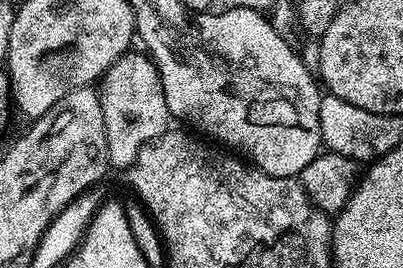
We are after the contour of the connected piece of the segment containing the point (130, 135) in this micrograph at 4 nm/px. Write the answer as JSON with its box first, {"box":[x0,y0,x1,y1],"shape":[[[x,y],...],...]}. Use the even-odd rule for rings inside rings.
{"box":[98,52,170,170],"shape":[[[147,52],[124,53],[104,73],[98,85],[98,92],[102,103],[102,119],[106,127],[108,164],[113,170],[127,170],[128,166],[134,163],[138,151],[142,151],[146,143],[162,136],[169,128],[170,114],[156,62]]]}

